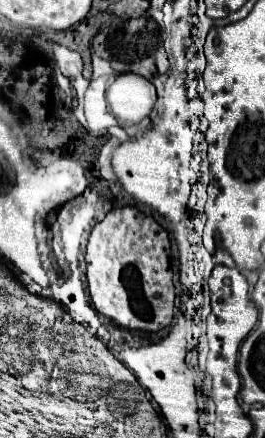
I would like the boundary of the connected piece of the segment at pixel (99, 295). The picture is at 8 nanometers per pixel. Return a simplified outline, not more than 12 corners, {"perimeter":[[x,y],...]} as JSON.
{"perimeter":[[136,207],[94,225],[86,277],[124,329],[173,320],[170,239]]}

